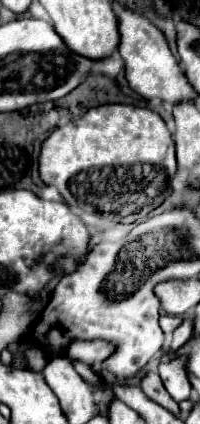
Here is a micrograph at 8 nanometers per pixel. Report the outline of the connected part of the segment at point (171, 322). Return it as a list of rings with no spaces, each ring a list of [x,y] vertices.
[[[161,316],[161,328],[163,328],[163,332],[165,332],[165,336],[167,336],[167,340],[171,338],[171,334],[173,334],[173,330],[183,322],[183,318],[181,316]]]

